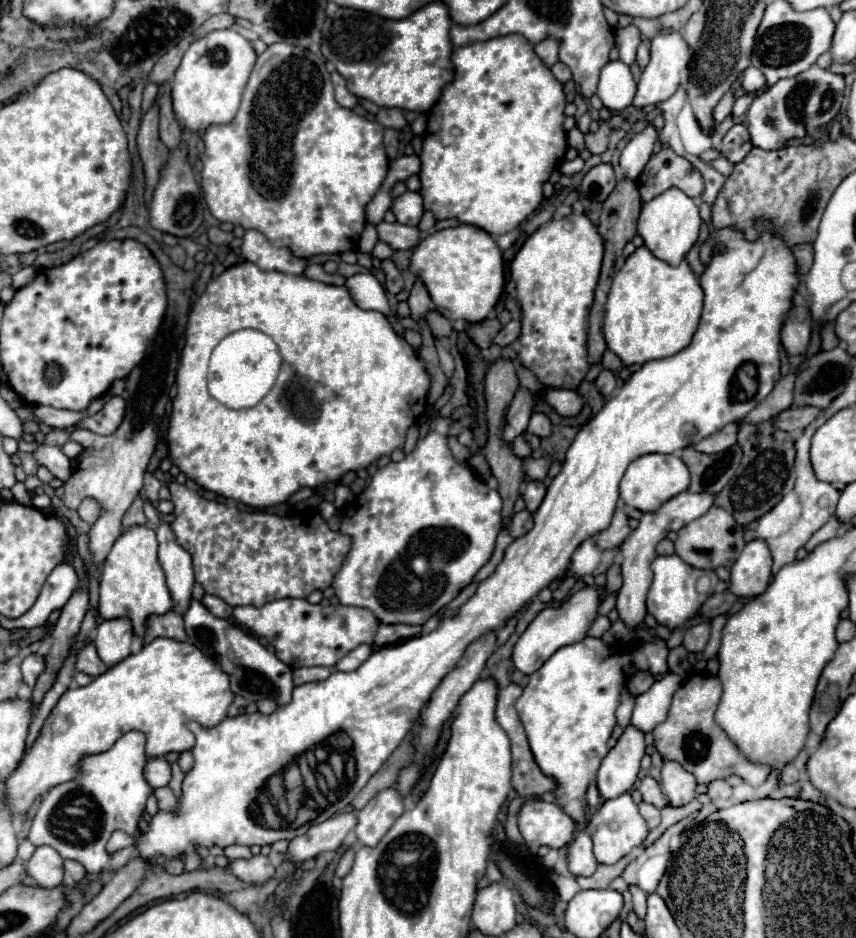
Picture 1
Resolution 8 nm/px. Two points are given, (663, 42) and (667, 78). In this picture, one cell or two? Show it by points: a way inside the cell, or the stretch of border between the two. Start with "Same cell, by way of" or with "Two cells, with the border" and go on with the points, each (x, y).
Same cell, by way of (673, 62)

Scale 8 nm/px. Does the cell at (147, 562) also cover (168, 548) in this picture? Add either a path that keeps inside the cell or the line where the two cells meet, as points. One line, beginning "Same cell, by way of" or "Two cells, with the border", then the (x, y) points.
Two cells, with the border (156, 530), (158, 559), (164, 570), (166, 583), (173, 597), (173, 602), (175, 602), (176, 609)

